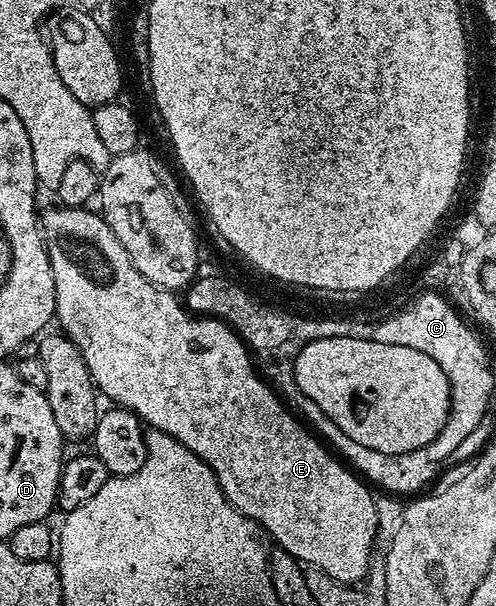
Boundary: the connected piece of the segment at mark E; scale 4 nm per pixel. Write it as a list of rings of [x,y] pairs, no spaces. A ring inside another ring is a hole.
[[[54,205],[55,207],[51,208],[49,212],[42,214],[40,216],[39,222],[41,225],[41,233],[45,240],[45,248],[47,249],[47,255],[49,260],[51,261],[51,271],[53,276],[55,277],[55,301],[57,302],[57,309],[55,312],[56,322],[61,322],[60,330],[64,332],[64,334],[68,335],[70,339],[75,341],[75,345],[80,351],[83,353],[83,361],[87,361],[87,369],[91,373],[91,377],[93,378],[93,384],[97,387],[98,392],[102,396],[105,395],[110,400],[108,401],[110,404],[125,407],[128,411],[135,411],[137,416],[142,419],[152,430],[162,431],[163,433],[167,433],[171,437],[175,437],[175,441],[179,441],[183,445],[187,445],[187,449],[191,449],[191,453],[195,453],[199,456],[199,458],[205,462],[206,465],[210,467],[211,470],[215,473],[215,477],[217,478],[217,483],[221,487],[221,491],[227,497],[227,501],[231,501],[231,505],[235,505],[235,509],[239,509],[243,515],[246,515],[248,519],[253,520],[254,523],[257,524],[258,528],[262,532],[265,531],[270,535],[274,540],[272,541],[276,546],[282,547],[287,553],[291,553],[291,557],[295,557],[297,562],[304,565],[306,568],[321,571],[327,577],[331,577],[335,581],[339,581],[340,583],[348,583],[350,585],[357,585],[362,582],[369,574],[369,568],[371,566],[371,560],[369,558],[373,555],[373,542],[376,544],[378,542],[379,536],[377,533],[377,521],[379,516],[376,513],[376,498],[374,492],[371,490],[370,484],[366,482],[366,480],[362,479],[360,475],[354,473],[296,414],[292,415],[290,408],[286,406],[283,402],[280,395],[277,394],[276,391],[273,390],[272,386],[262,376],[259,374],[258,368],[255,366],[254,356],[251,354],[248,347],[245,346],[245,342],[236,335],[233,330],[229,327],[228,323],[220,320],[214,319],[212,317],[202,317],[196,313],[190,313],[184,302],[174,292],[166,291],[163,287],[155,286],[151,281],[147,281],[147,277],[143,277],[143,273],[139,273],[139,269],[135,269],[135,261],[131,261],[131,257],[127,253],[127,249],[123,249],[123,241],[119,241],[119,237],[115,237],[115,233],[111,229],[111,225],[107,225],[107,221],[105,220],[105,216],[98,213],[96,210],[89,211],[91,209],[86,209],[84,206],[82,207],[64,207],[62,205]]]

